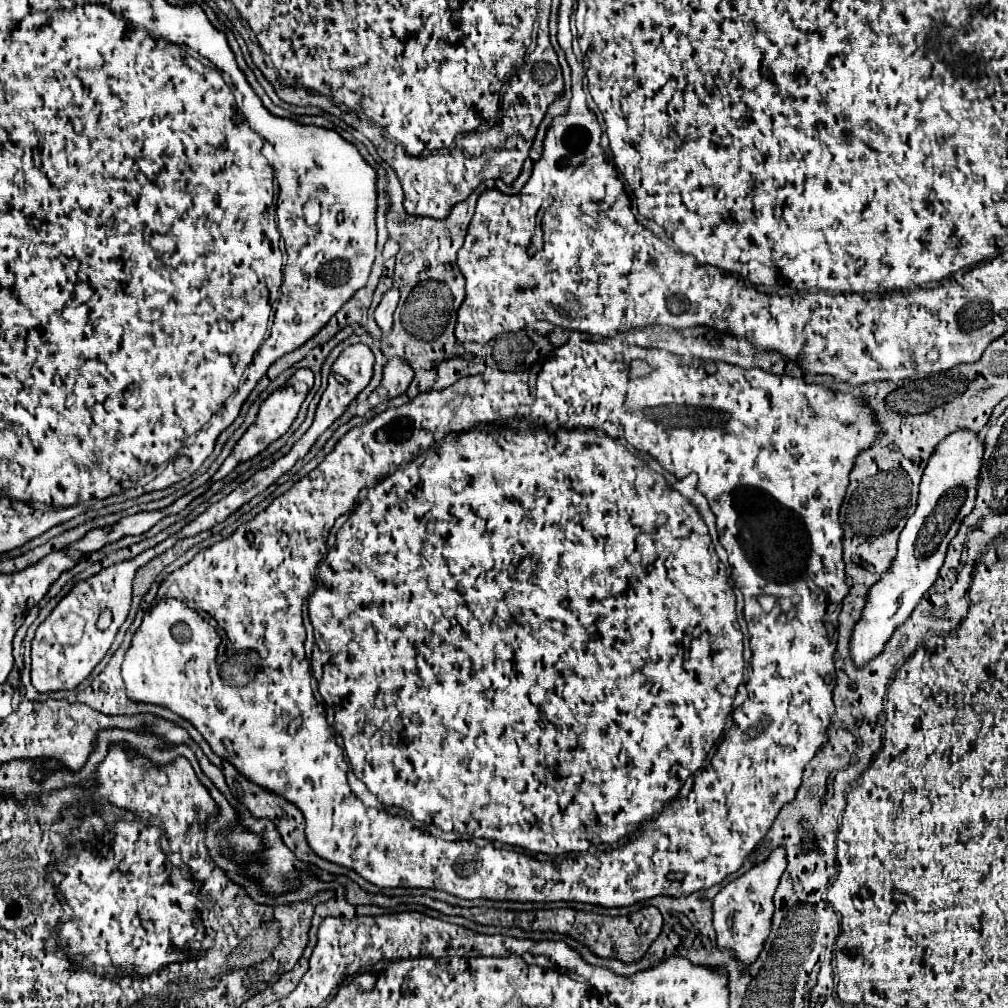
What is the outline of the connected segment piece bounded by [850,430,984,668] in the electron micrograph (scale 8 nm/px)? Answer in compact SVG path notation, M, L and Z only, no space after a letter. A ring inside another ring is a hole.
M958 430L944 438L938 444L936 452L930 456L920 482L918 508L908 518L900 534L898 554L890 562L888 570L880 576L880 580L868 588L862 616L850 634L850 658L856 668L864 668L884 650L894 630L908 620L910 612L918 606L924 592L928 592L928 588L938 578L938 570L944 564L950 540L958 532L962 518L968 516L974 506L982 452L984 444L976 434Z

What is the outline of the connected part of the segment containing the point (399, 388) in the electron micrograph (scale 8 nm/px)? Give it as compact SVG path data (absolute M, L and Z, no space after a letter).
M390 358L384 366L384 378L382 378L378 390L374 390L368 398L370 408L376 408L382 398L390 400L390 398L404 394L410 382L412 382L412 368L406 362L402 362L400 358Z

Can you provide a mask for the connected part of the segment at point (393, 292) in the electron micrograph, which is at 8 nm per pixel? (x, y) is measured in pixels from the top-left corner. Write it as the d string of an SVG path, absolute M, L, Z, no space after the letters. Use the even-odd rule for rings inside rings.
M396 286L390 288L390 290L382 296L382 300L380 300L380 304L378 304L376 312L374 312L376 324L380 326L380 330L382 330L384 334L388 334L390 328L392 328L392 314L394 314L394 310L396 310L398 298L400 298L398 288L396 288Z

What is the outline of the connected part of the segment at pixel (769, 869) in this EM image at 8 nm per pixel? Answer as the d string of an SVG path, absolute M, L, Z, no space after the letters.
M778 846L764 862L752 866L734 882L728 882L714 898L714 928L718 936L718 946L732 948L736 958L744 966L754 962L764 946L774 912L772 896L784 870L786 870L786 848Z

